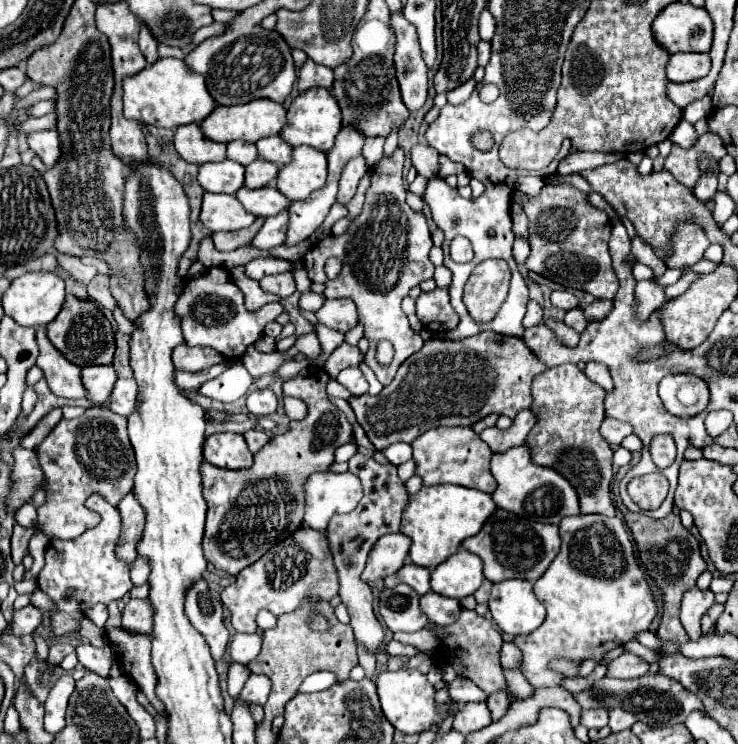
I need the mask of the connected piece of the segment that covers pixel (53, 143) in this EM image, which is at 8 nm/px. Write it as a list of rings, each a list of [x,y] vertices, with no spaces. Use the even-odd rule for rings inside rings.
[[[54,129],[46,131],[34,131],[28,135],[28,147],[44,161],[46,167],[52,167],[56,163],[56,157],[60,157],[60,139]]]

